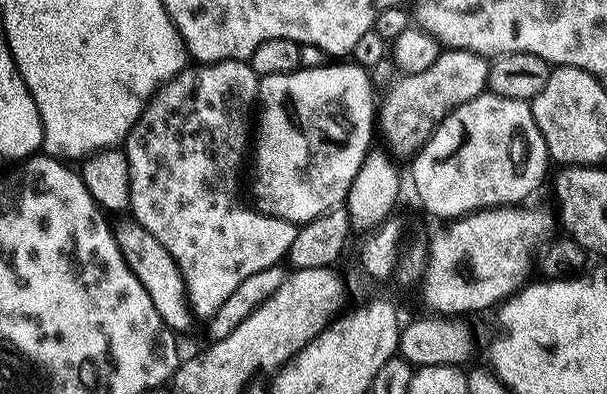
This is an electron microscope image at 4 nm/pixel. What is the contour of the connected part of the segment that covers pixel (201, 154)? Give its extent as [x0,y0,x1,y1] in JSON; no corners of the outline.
[123,61,298,320]

